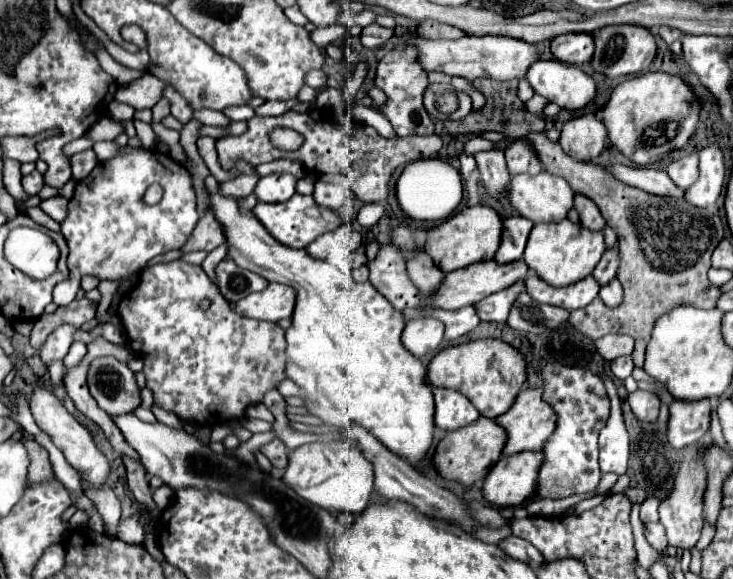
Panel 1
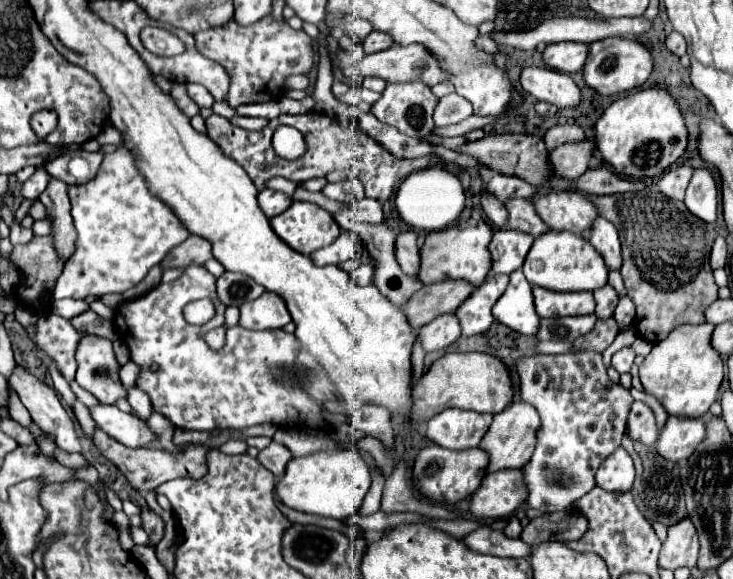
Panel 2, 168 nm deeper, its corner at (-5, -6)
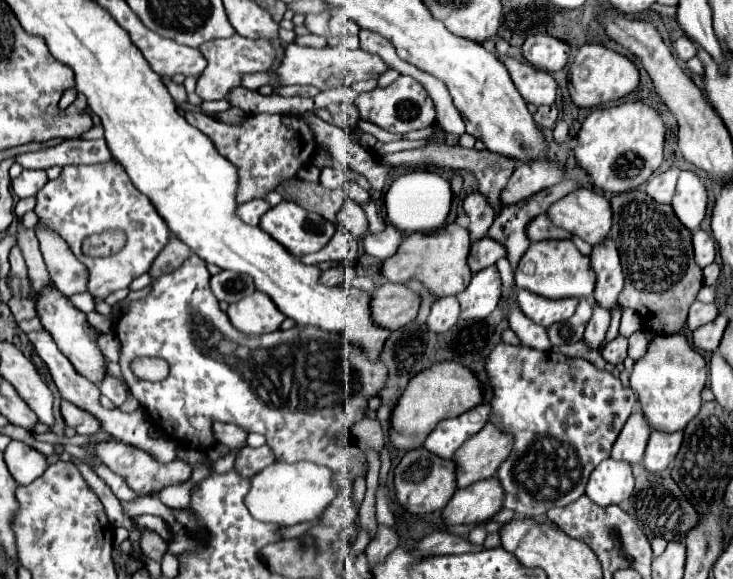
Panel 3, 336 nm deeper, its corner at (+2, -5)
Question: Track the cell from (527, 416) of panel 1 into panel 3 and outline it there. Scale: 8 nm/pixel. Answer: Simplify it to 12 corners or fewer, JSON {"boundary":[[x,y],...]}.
{"boundary":[[486,424],[452,456],[456,484],[496,476],[512,436]]}

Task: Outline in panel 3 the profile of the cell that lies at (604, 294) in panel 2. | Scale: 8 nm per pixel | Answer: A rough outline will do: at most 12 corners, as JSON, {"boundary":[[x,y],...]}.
{"boundary":[[596,306],[586,326],[584,344],[600,350],[608,326],[610,312]]}

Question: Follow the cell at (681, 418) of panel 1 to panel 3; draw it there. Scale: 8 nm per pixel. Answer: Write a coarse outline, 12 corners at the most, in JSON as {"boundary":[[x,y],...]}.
{"boundary":[[682,432],[650,434],[642,466],[652,474],[676,458]]}

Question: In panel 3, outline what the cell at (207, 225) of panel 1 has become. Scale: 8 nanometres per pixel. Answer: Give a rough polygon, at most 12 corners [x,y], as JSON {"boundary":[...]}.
{"boundary":[[178,238],[152,262],[148,274],[158,278],[174,272],[192,250]]}

